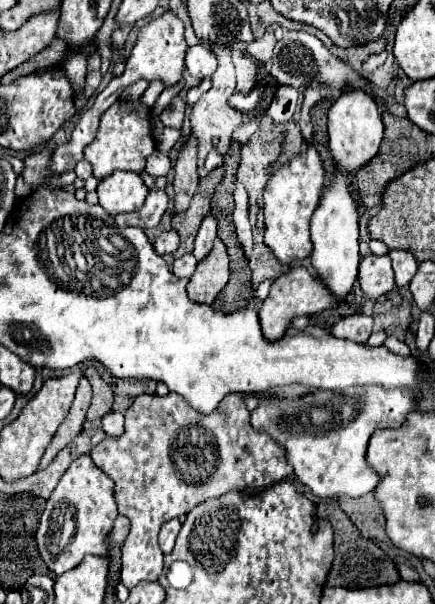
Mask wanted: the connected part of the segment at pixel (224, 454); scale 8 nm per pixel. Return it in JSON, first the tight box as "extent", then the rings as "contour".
{"extent":[92,392,292,588],"contour":[[[170,392],[168,396],[158,394],[140,394],[126,410],[126,430],[120,438],[104,438],[92,452],[92,460],[102,468],[116,484],[116,498],[120,514],[130,520],[130,532],[122,544],[122,570],[120,580],[126,588],[134,588],[142,580],[158,580],[162,574],[162,550],[158,546],[158,530],[164,522],[172,518],[186,516],[198,504],[220,498],[222,494],[234,488],[264,488],[276,482],[282,482],[292,474],[292,466],[284,460],[284,450],[268,438],[264,432],[254,432],[250,426],[250,412],[244,406],[240,394],[228,394],[210,416],[202,416],[192,410],[180,394]]]}

